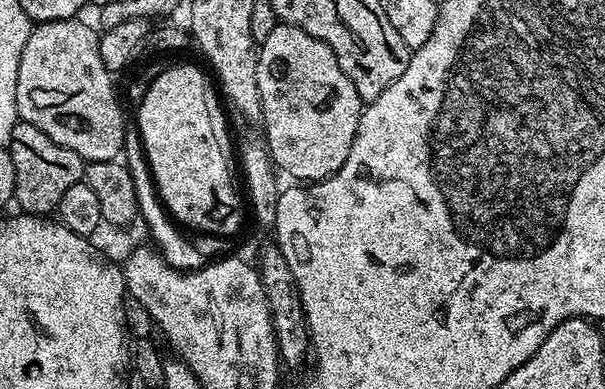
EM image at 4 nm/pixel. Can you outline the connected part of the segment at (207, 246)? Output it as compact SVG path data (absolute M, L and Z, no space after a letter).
M136 126L125 129L123 160L129 167L131 178L134 179L138 210L149 228L148 239L170 267L180 268L182 272L193 272L197 268L213 264L216 260L226 259L228 252L225 251L228 250L230 243L226 237L190 234L170 216L169 211L161 203L161 197L157 195L157 185L153 183L153 173L149 171L149 161L145 158L145 143L142 142L141 132Z

